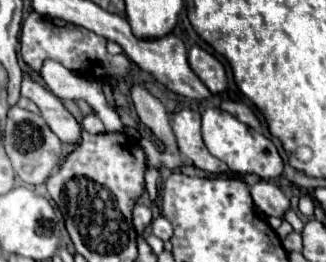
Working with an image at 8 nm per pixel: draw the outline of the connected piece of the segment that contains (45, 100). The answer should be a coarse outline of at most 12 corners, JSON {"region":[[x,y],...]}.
{"region":[[26,76],[22,96],[36,102],[62,142],[80,142],[80,124],[42,84]]}

